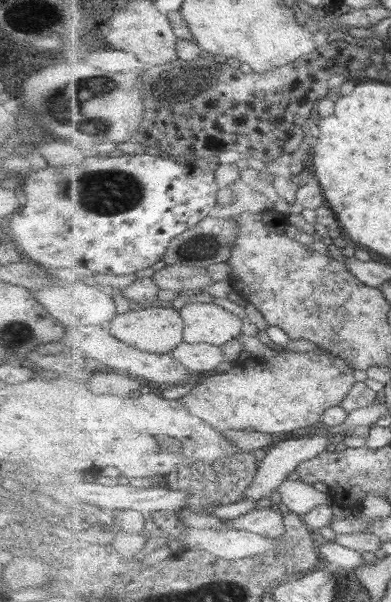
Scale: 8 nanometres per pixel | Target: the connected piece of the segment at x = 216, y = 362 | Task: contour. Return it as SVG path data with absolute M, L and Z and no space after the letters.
M184 341L170 355L182 365L204 376L212 374L222 362L226 361L223 348L207 342L190 344Z

